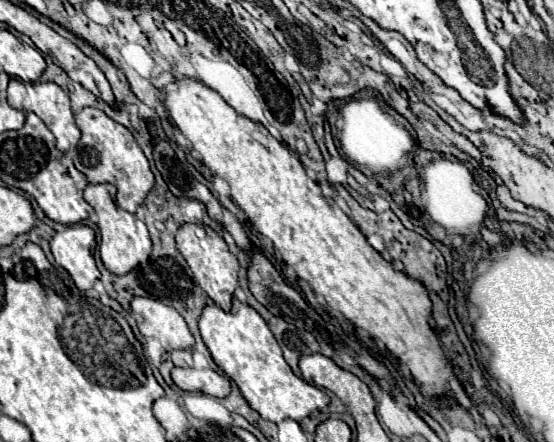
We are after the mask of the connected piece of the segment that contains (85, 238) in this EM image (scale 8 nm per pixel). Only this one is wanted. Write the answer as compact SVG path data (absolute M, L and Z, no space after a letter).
M66 226L52 238L50 250L56 262L72 276L78 290L90 290L100 278L100 272L94 262L96 236L90 226Z

